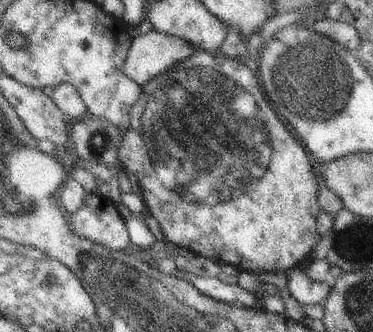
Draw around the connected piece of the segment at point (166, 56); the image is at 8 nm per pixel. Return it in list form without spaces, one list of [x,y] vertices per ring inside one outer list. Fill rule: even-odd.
[[[153,30],[132,38],[123,71],[142,87],[196,50],[184,39]]]

